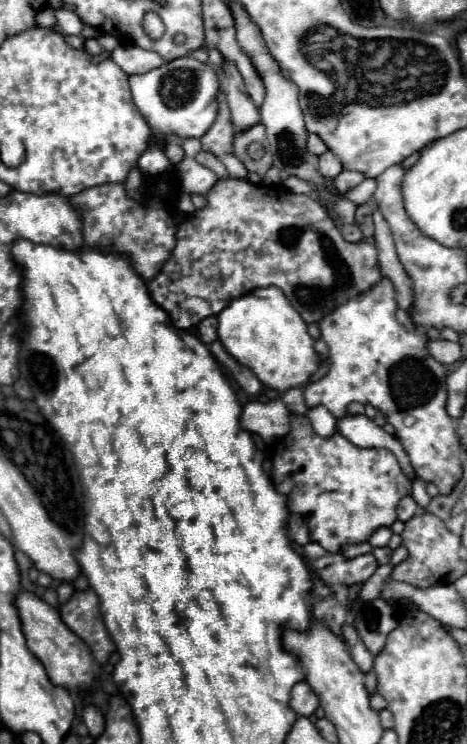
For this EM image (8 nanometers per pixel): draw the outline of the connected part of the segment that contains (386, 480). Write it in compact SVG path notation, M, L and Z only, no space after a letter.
M291 414L291 432L279 446L281 452L273 458L271 480L277 490L287 492L287 508L295 514L301 514L309 526L311 542L321 544L327 552L339 554L345 544L367 542L369 536L381 528L391 526L397 520L397 504L401 498L411 494L411 480L403 474L395 454L387 448L357 448L345 440L339 432L329 438L321 438L313 432L313 426L307 416Z

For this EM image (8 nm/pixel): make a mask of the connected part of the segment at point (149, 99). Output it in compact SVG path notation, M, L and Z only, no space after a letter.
M191 56L171 60L145 74L131 74L129 88L135 106L161 140L165 140L167 134L201 138L217 118L219 78L211 64L199 62Z

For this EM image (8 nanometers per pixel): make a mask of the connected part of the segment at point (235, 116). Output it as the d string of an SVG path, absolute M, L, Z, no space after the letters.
M223 60L223 92L227 94L227 104L231 110L231 122L237 130L247 130L259 122L259 108L251 102L251 96L245 90L243 78L233 62Z

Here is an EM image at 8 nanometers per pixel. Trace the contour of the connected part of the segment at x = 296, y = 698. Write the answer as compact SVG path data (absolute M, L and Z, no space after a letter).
M297 682L291 690L289 704L297 716L311 716L315 712L315 708L319 706L319 698L307 686L307 682Z

